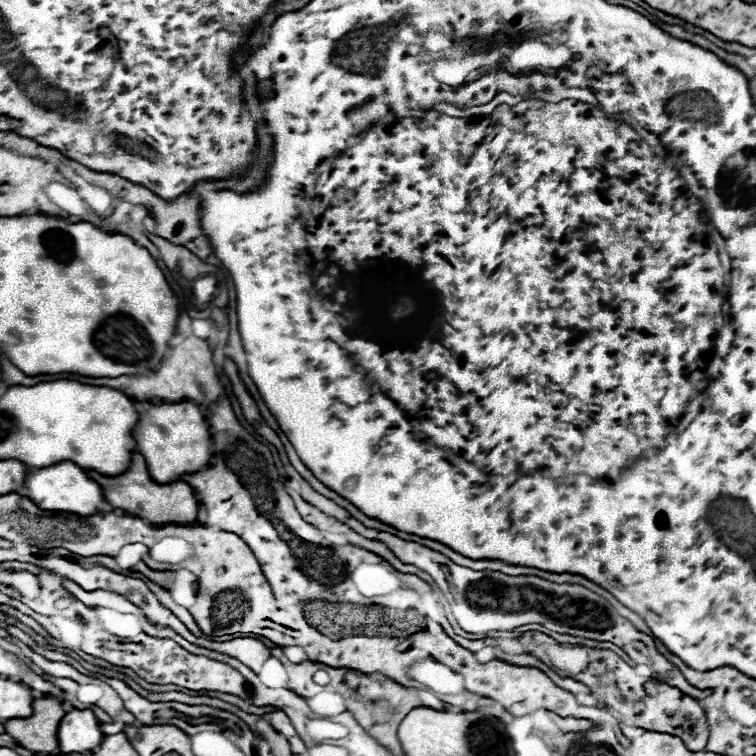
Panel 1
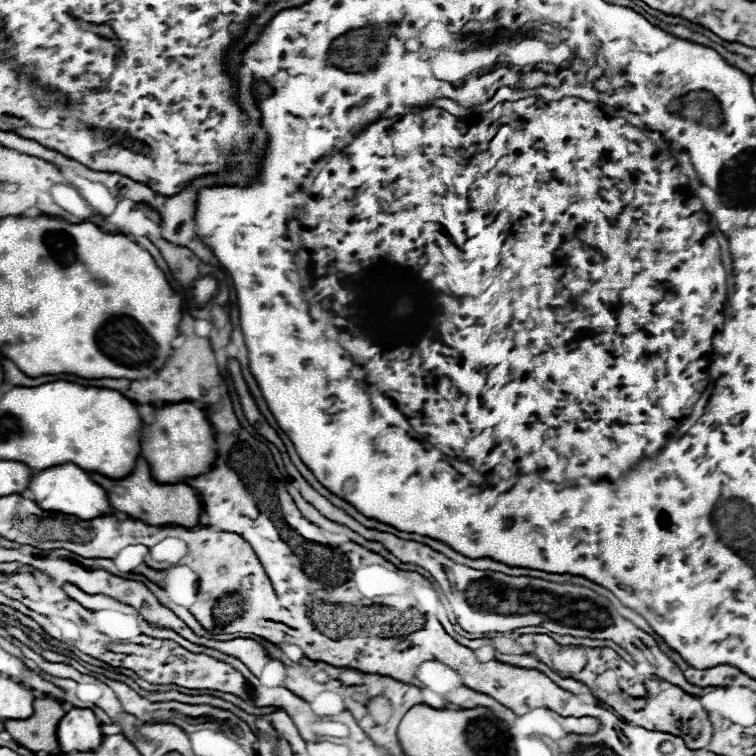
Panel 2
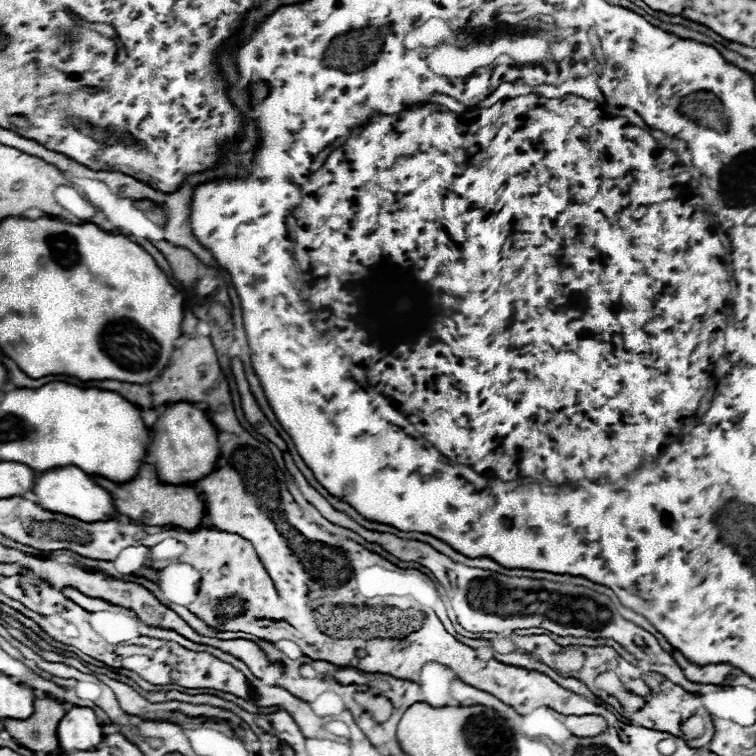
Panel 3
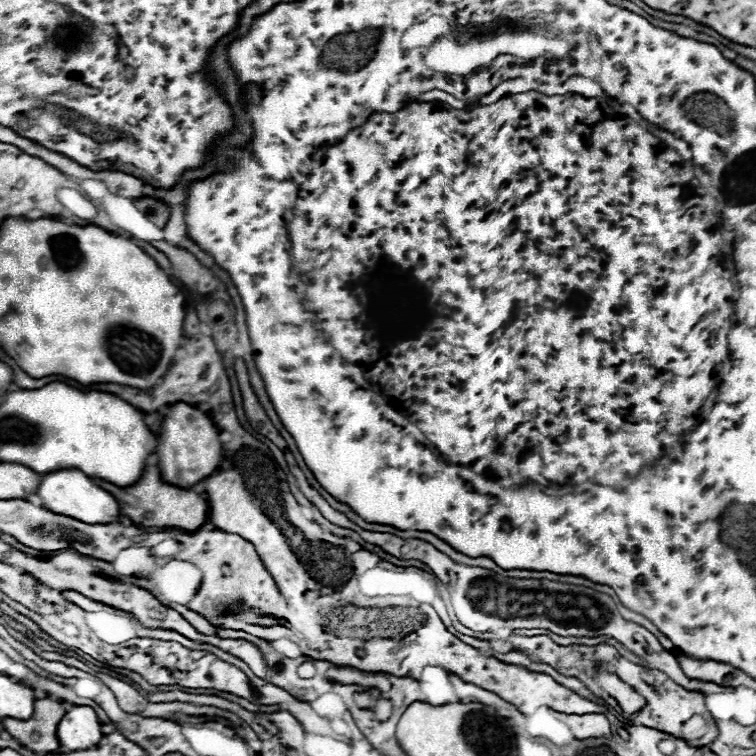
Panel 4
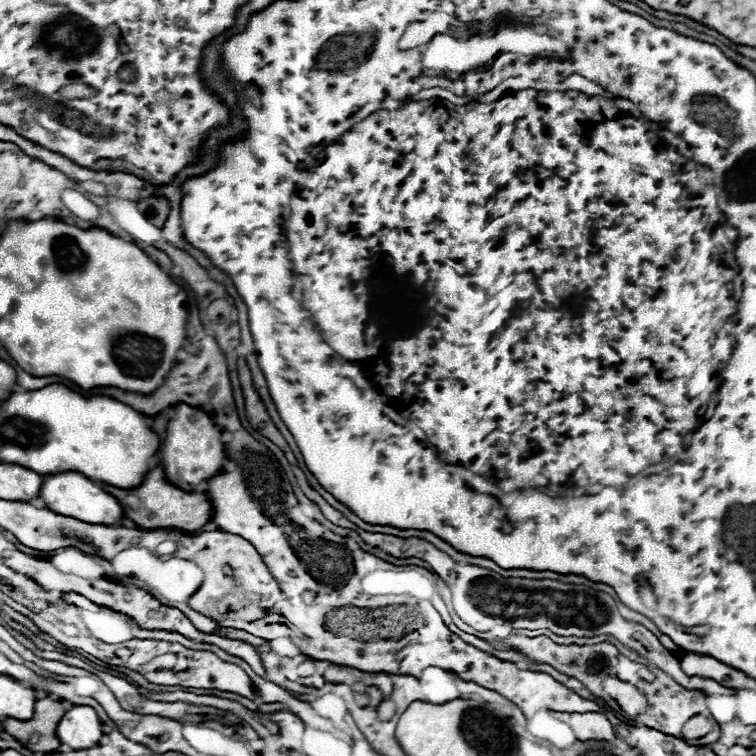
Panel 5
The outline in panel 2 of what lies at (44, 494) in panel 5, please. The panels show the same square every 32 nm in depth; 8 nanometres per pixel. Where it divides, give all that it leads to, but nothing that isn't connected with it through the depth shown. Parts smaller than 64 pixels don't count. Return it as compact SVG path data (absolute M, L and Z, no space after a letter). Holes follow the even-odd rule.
M62 464L62 466L52 466L46 470L34 472L34 476L30 480L30 492L34 494L34 502L42 510L70 514L80 520L94 520L94 518L108 516L114 512L106 490L102 486L98 486L96 482L92 482L90 476L76 464Z

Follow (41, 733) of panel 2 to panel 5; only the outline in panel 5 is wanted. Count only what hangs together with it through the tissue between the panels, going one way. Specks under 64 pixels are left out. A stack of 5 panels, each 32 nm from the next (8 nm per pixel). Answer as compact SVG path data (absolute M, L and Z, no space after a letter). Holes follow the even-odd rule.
M44 698L44 700L36 700L34 716L30 720L6 718L2 726L22 746L34 752L54 752L60 746L60 740L56 736L56 726L62 720L62 716L64 716L64 708L60 700Z

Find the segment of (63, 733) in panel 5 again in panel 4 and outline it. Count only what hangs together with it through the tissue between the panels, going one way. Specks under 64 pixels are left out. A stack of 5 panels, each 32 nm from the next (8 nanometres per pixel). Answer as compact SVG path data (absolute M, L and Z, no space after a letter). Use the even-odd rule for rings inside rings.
M74 706L58 724L58 740L68 750L86 750L100 742L100 720L90 706Z

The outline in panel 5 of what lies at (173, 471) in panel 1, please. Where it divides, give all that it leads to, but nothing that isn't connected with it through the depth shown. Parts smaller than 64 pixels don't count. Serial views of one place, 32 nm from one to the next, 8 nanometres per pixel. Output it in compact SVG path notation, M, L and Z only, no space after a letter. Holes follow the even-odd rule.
M188 404L174 406L174 418L168 422L168 434L162 444L162 458L164 458L162 466L166 478L186 492L198 490L200 484L208 482L222 470L220 452L224 452L224 444L220 436L222 436L220 428L214 426L212 418L204 410Z

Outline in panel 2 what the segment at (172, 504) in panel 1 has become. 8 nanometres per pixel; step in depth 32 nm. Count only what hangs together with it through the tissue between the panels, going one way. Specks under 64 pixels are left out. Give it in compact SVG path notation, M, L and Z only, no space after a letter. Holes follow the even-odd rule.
M138 458L134 474L124 480L110 480L110 478L94 474L94 472L90 472L90 476L92 476L92 480L96 480L96 484L100 484L108 492L110 504L116 510L120 510L136 520L144 520L144 524L152 524L152 526L176 524L176 526L184 526L184 528L194 528L200 522L202 502L200 502L198 494L194 492L194 488L190 488L188 484L160 484L160 482L156 482L150 466L146 464L144 458Z

